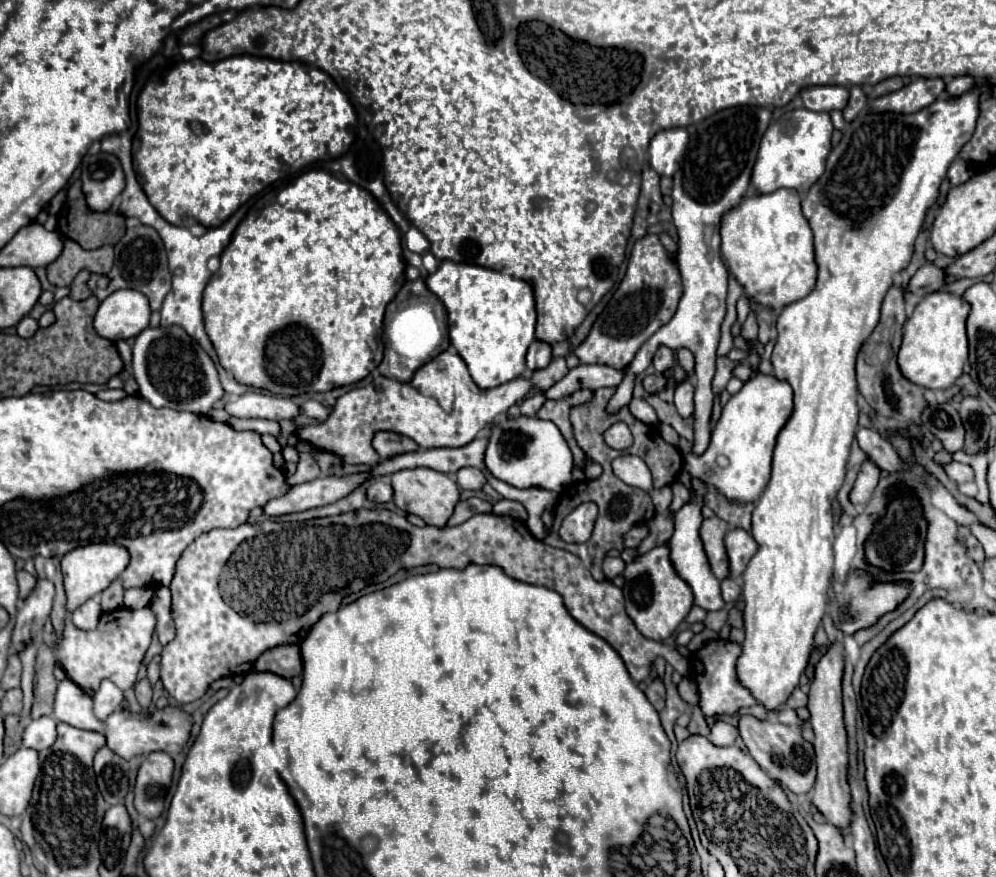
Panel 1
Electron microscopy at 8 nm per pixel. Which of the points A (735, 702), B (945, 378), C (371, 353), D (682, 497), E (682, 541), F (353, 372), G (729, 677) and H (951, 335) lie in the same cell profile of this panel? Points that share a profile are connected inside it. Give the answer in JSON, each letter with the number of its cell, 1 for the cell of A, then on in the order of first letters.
{"A":1,"B":2,"C":3,"D":4,"E":5,"F":3,"G":1,"H":2}

